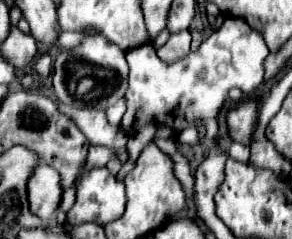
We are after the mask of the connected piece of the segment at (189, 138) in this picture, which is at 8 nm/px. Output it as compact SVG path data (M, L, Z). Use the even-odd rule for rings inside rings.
M189 127L177 134L177 141L182 144L195 145L199 142L199 134L195 127Z

